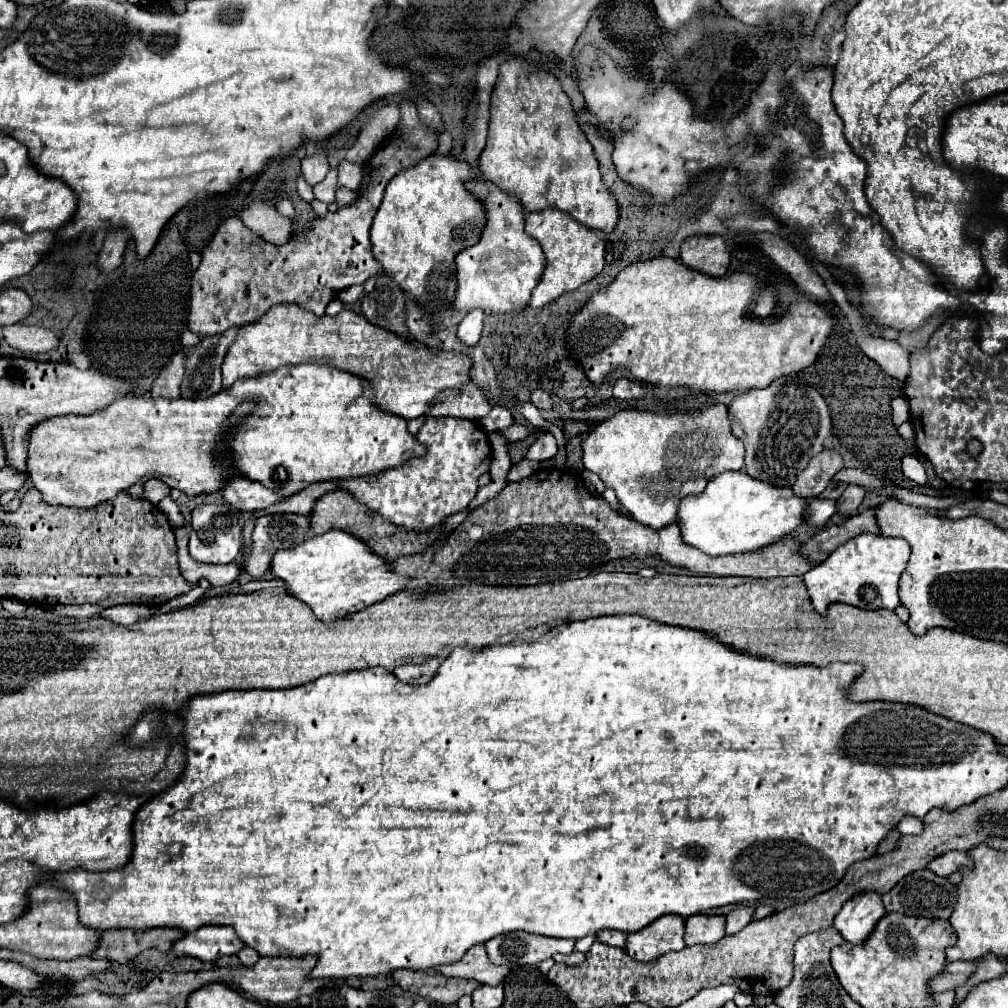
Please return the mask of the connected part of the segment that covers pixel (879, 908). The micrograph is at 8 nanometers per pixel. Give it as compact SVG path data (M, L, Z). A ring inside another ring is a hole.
M857 894L833 920L833 928L851 944L863 944L885 910L879 894Z

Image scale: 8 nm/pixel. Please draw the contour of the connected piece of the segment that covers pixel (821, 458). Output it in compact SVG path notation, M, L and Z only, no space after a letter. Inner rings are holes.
M823 450L811 458L809 466L799 474L793 492L801 498L817 498L829 484L829 480L843 468L843 458L835 450Z

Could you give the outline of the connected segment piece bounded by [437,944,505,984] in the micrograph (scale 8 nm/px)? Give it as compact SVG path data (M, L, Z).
M483 944L467 950L467 954L463 954L463 958L459 962L451 962L447 966L437 966L437 972L447 978L451 976L451 978L477 980L481 984L499 984L505 978L503 968L493 966L487 960Z

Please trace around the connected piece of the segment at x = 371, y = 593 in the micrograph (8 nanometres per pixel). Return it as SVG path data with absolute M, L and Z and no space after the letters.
M329 530L305 540L303 544L275 552L271 558L271 572L285 582L287 594L305 602L323 622L335 622L381 602L409 582L409 578L393 574L383 558L373 554L359 538L345 534L343 530Z

